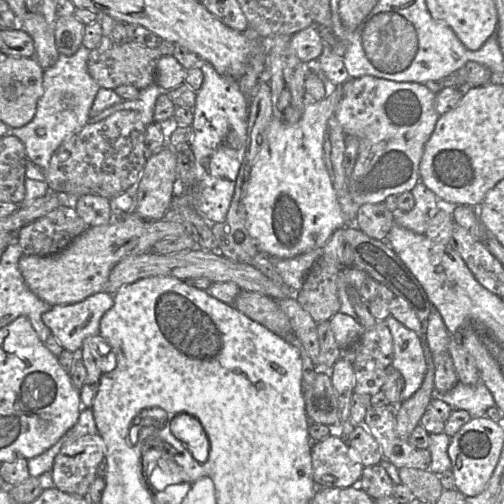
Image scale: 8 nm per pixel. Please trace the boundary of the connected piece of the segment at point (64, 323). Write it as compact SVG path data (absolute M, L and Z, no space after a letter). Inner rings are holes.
M99 292L77 303L51 306L42 320L63 349L74 352L87 337L99 334L100 320L113 303L112 295Z

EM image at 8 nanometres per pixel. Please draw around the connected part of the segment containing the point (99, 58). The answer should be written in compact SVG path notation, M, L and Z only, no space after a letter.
M102 36L99 44L90 50L88 72L100 88L114 90L122 85L131 85L141 90L155 83L156 65L160 58L157 48L150 49L133 41L116 44L110 36Z

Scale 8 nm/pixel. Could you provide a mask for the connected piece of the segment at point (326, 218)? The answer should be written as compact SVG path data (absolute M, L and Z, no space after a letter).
M336 86L324 99L306 103L300 119L294 124L284 124L274 117L271 119L251 168L243 201L249 235L259 251L271 258L289 259L311 250L321 250L334 231L348 227L325 165L323 150L327 122L334 115L342 94L342 87Z

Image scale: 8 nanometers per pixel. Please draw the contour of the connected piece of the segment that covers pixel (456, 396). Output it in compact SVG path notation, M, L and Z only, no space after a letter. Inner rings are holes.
M482 381L475 385L458 382L450 391L435 394L435 398L446 402L452 410L466 410L472 418L485 416L486 411L496 405L491 392Z

